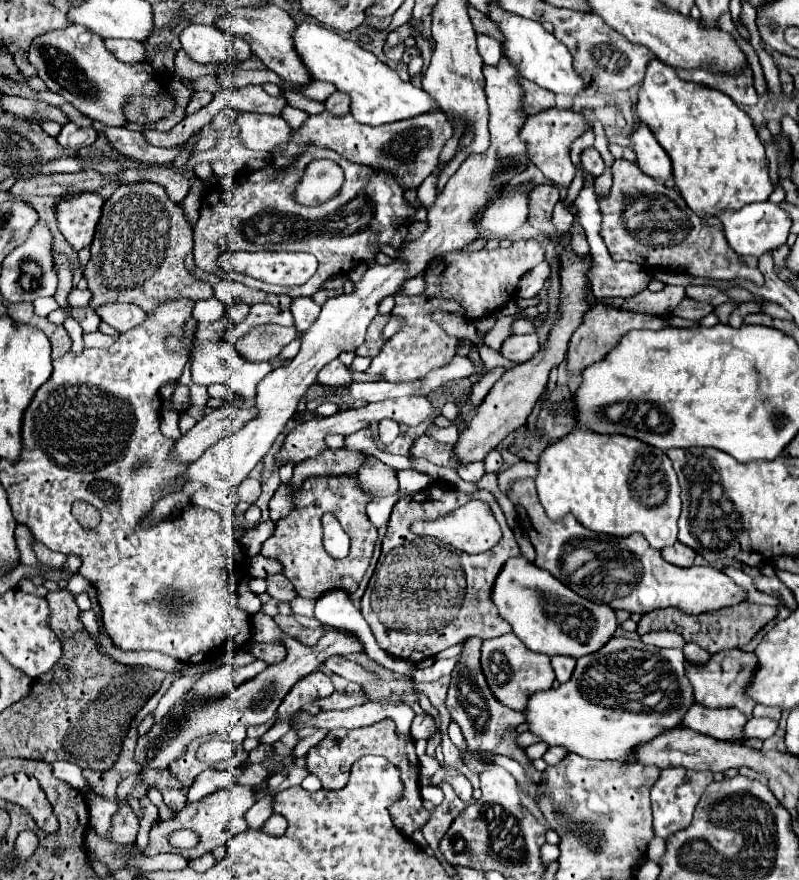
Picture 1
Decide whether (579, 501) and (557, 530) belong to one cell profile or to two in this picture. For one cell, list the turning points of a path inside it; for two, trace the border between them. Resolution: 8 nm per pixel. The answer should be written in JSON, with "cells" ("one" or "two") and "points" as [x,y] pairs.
{"cells":"two","points":[[542,505],[547,517],[550,517],[553,521],[564,519],[567,515],[571,514],[575,516],[575,519],[579,520],[583,527],[592,531]]}

